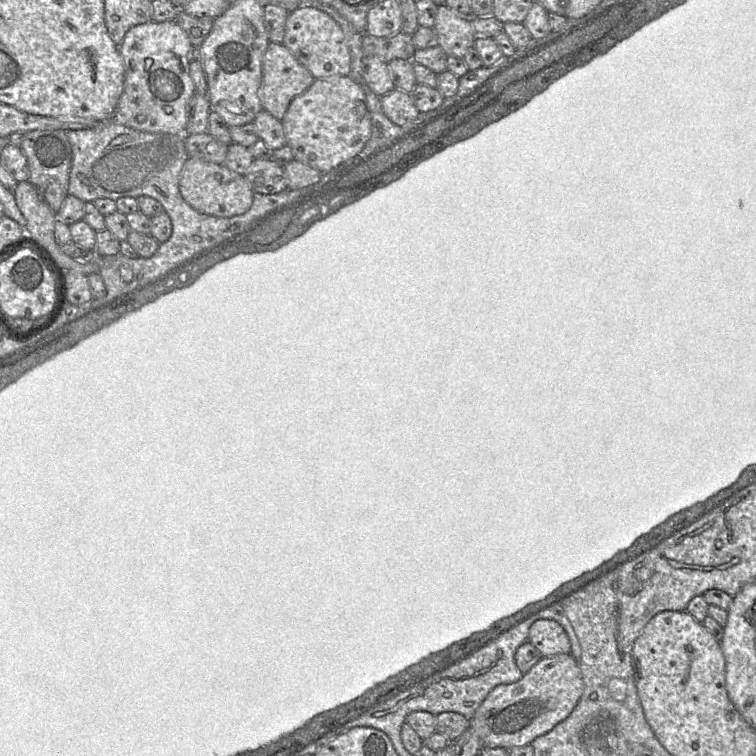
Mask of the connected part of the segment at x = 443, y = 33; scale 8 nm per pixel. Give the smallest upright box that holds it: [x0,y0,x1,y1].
[434,5,475,58]

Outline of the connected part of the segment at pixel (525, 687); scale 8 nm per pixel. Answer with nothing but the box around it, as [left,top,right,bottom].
[470,654,583,750]

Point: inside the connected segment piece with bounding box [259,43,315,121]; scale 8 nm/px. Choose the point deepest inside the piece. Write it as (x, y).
(284, 78)

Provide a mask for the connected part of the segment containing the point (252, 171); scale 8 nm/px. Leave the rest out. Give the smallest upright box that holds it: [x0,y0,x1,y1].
[244,159,287,194]

